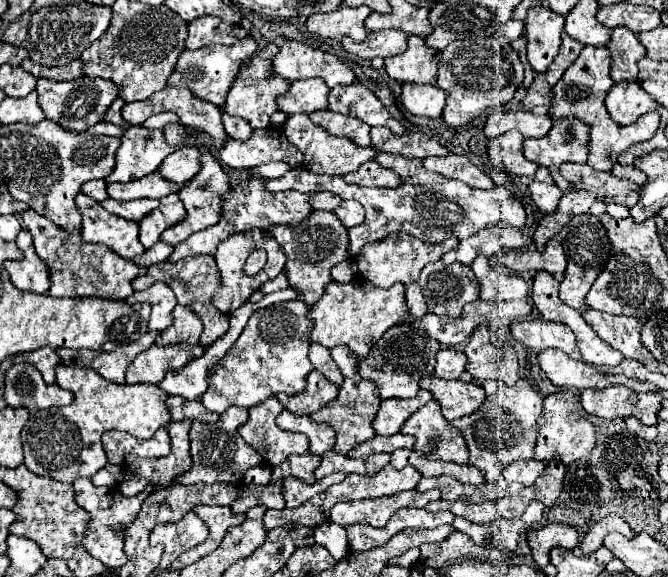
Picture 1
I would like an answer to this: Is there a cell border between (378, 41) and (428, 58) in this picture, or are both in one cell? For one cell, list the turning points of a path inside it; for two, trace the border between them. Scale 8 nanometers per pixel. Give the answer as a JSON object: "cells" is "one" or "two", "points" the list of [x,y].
{"cells":"two","points":[[384,59],[387,59],[388,57],[393,57],[394,55],[401,55],[402,53],[404,53],[404,51],[408,49],[409,36]]}

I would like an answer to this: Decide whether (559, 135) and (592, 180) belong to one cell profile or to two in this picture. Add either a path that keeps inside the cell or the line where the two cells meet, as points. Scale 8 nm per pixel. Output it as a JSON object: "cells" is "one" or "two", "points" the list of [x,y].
{"cells":"two","points":[[575,190],[575,187],[560,175],[560,165],[565,164],[565,162],[581,164],[586,163]]}

